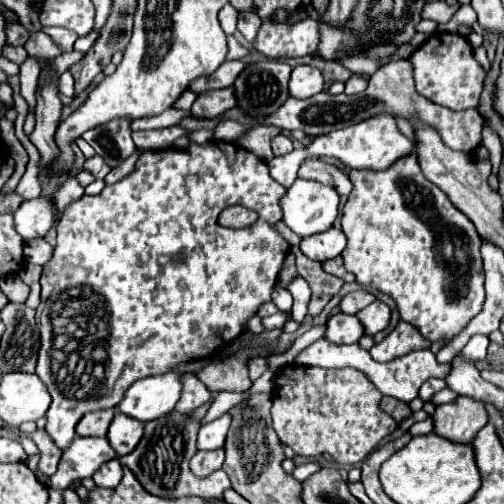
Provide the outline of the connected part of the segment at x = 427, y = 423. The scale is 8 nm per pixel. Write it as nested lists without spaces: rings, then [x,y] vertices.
[[[427,417],[425,421],[421,421],[421,423],[415,423],[411,429],[409,429],[409,433],[413,435],[413,437],[417,437],[417,435],[427,435],[427,433],[431,433],[433,431],[433,419],[431,417]]]

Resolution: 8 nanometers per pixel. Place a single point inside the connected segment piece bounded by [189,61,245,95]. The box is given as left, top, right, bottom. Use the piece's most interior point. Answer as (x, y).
(224, 76)

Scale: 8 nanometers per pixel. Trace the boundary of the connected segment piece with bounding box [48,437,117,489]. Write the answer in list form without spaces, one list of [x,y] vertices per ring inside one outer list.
[[[75,437],[63,453],[57,473],[48,479],[48,488],[67,489],[75,479],[93,477],[109,459],[117,459],[117,455],[107,437]]]

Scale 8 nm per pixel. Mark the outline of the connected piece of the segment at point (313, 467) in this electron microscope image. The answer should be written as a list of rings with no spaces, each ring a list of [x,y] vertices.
[[[308,462],[308,463],[296,465],[292,475],[298,481],[303,482],[305,479],[307,479],[309,476],[319,471],[320,469],[321,466],[318,462]]]

